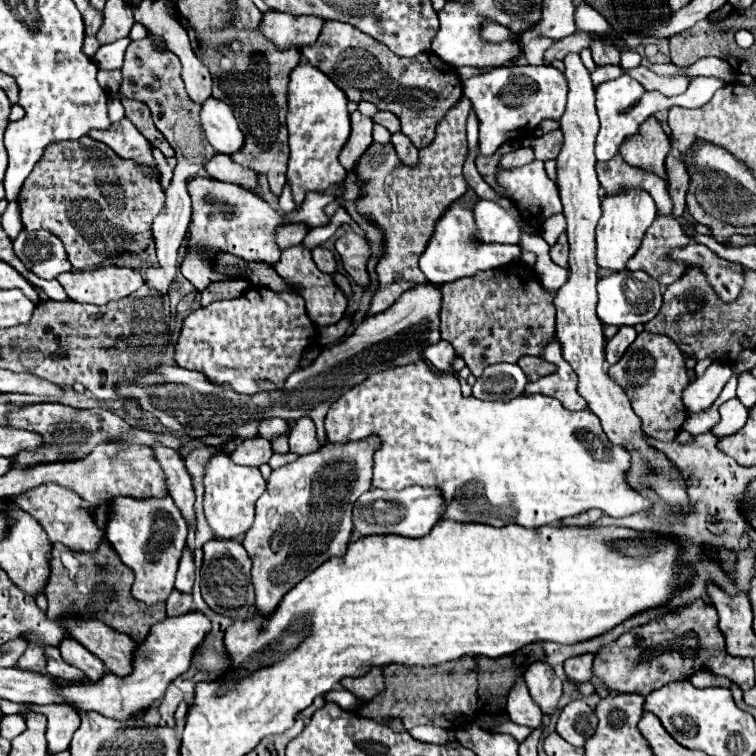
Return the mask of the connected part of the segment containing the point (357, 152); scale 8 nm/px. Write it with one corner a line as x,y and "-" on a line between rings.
358,110
350,114
352,132
348,142
344,144
340,152
340,164
350,170
358,162
358,158
366,152
366,148
372,144
372,120
368,116
362,116

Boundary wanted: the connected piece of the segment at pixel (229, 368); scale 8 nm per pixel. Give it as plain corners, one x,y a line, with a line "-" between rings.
250,286
244,296
190,312
174,346
174,362
180,368
202,372
214,384
228,384
234,392
256,394
256,380
270,380
276,388
284,388
284,380
300,368
302,354
316,342
316,334
302,296

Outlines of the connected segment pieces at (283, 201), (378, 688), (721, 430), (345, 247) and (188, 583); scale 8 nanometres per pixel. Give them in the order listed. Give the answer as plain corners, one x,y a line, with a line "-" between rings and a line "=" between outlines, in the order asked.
286,184
284,190
282,190
282,194
280,194
280,208
282,208
284,212
296,210
296,202
294,202
294,198
292,198
292,188
290,188
290,184
=
372,668
372,672
368,672
368,676
348,678
348,680
342,680
340,684
348,692
352,692
360,702
370,702
380,692
384,692
384,674
382,674
382,668
=
732,398
720,406
720,422
712,428
712,434
720,440
726,436
736,434
748,418
748,410
738,402
738,398
=
346,228
344,234
336,240
336,252
340,254
342,266
346,274
362,288
368,286
366,260
368,260
368,244
364,238
358,238
352,228
=
184,548
180,568
176,574
176,590
180,590
182,594
190,594
192,584
194,584
194,560
192,560
192,554
188,552
188,548

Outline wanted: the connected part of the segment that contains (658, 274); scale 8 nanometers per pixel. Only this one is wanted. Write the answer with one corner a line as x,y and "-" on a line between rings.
658,216
648,232
644,234
642,246
628,260
628,270
644,270
652,274
660,284
670,286
676,282
686,270
688,264
680,264
668,256
672,248
684,248
688,244
688,236
680,228
678,220

